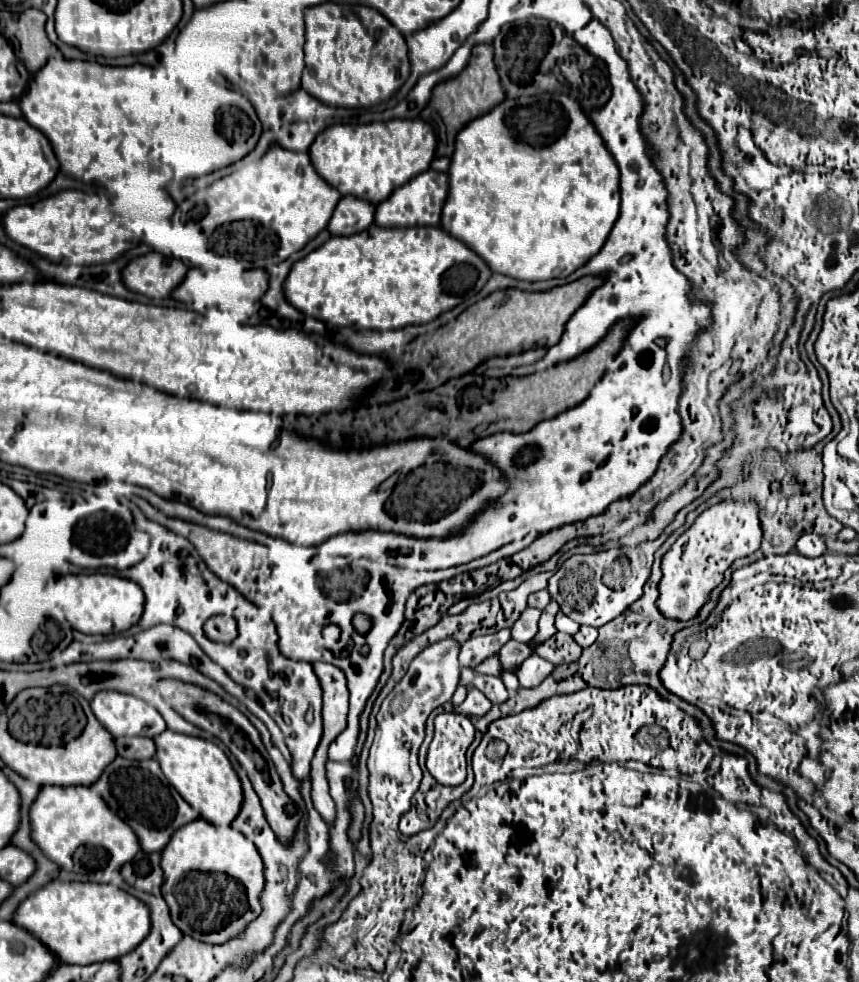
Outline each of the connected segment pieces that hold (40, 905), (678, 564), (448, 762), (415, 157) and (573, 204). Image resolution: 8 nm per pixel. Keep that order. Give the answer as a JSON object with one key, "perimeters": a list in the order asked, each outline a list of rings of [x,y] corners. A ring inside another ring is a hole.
{"perimeters":[[[[53,882],[45,884],[31,896],[27,896],[17,910],[13,912],[11,922],[19,928],[31,932],[43,946],[51,950],[51,954],[59,960],[59,964],[91,964],[103,960],[115,960],[127,952],[131,952],[147,934],[149,934],[149,914],[147,906],[133,898],[131,894],[111,886],[111,884],[95,884],[95,882]]],[[[725,498],[719,504],[703,510],[693,526],[687,528],[663,556],[663,578],[659,582],[659,600],[655,606],[659,612],[663,612],[663,616],[667,616],[667,620],[687,622],[695,618],[709,602],[711,590],[723,582],[725,570],[737,558],[751,556],[755,550],[759,550],[763,540],[759,504],[755,500],[749,502],[749,516],[745,510],[747,502],[739,502],[739,498]],[[721,538],[725,538],[727,544],[721,546]]],[[[451,710],[451,712],[443,712],[435,718],[435,734],[433,740],[429,744],[429,752],[427,752],[427,770],[431,772],[431,776],[443,784],[443,786],[459,786],[467,772],[465,772],[465,752],[469,748],[469,744],[473,742],[475,736],[475,726],[473,720],[463,714],[461,710]]],[[[389,120],[363,126],[337,124],[325,128],[315,138],[315,144],[309,148],[309,158],[317,174],[329,184],[337,184],[341,194],[353,194],[369,204],[377,204],[387,200],[387,196],[407,180],[429,170],[435,144],[435,132],[423,120]]],[[[545,92],[539,96],[531,96],[531,98],[503,100],[491,112],[475,118],[471,124],[467,124],[459,132],[447,174],[449,174],[449,194],[447,194],[443,210],[441,210],[441,228],[447,234],[451,234],[453,238],[465,242],[465,246],[469,246],[477,256],[483,256],[483,260],[487,260],[487,266],[491,268],[491,272],[511,276],[515,280],[539,282],[539,280],[567,278],[571,272],[575,272],[579,266],[583,266],[591,256],[595,256],[601,250],[615,220],[619,218],[619,168],[617,168],[615,160],[611,158],[611,154],[607,152],[601,136],[595,132],[593,124],[585,116],[583,108],[579,104],[575,104],[575,100],[567,94]]]]}

